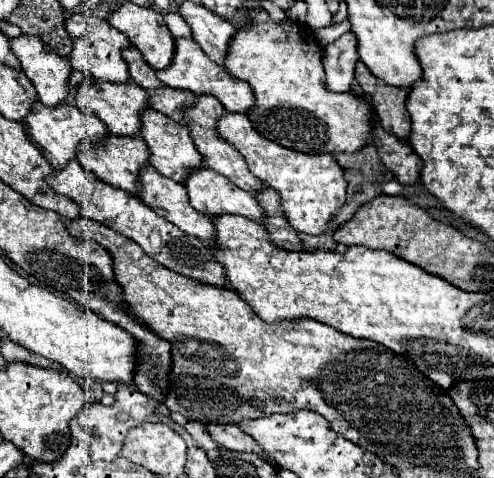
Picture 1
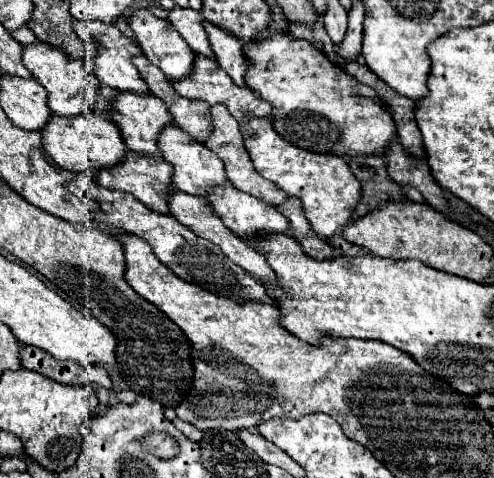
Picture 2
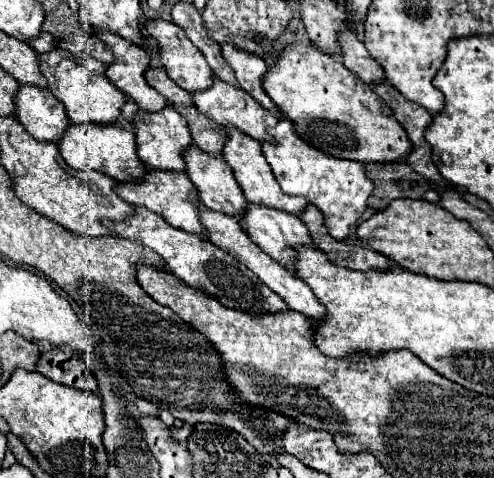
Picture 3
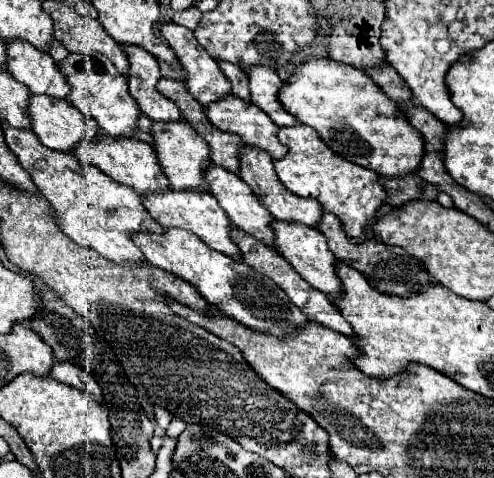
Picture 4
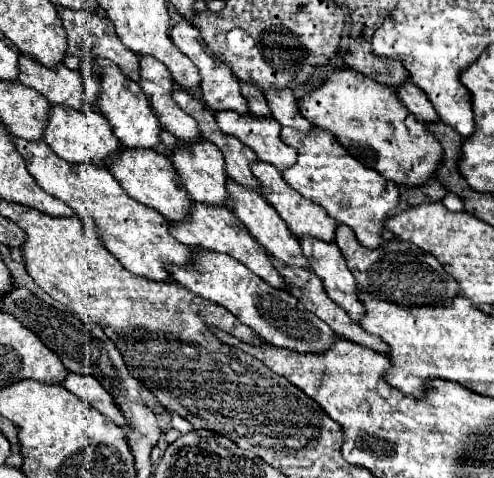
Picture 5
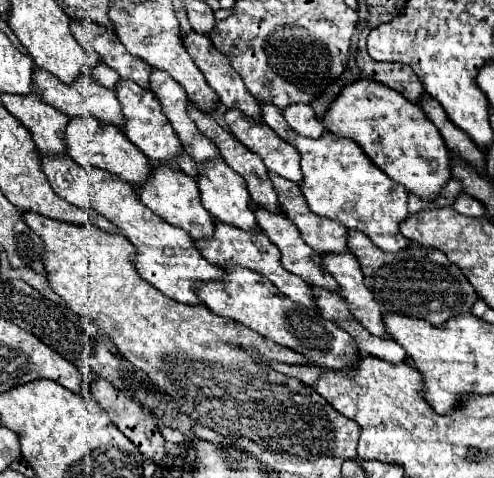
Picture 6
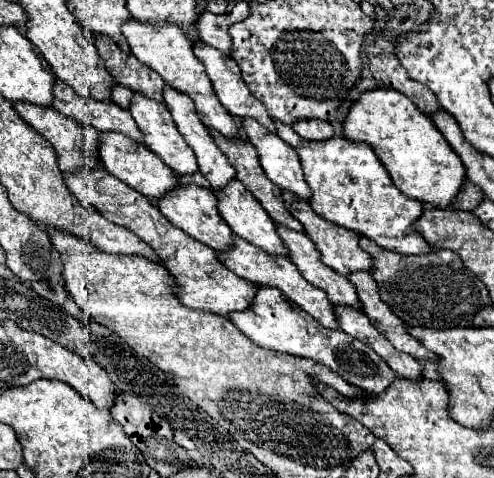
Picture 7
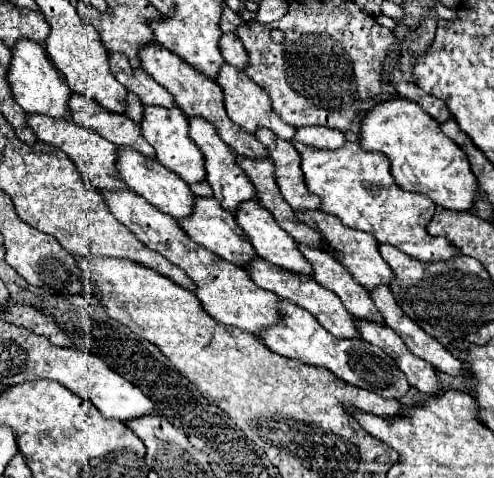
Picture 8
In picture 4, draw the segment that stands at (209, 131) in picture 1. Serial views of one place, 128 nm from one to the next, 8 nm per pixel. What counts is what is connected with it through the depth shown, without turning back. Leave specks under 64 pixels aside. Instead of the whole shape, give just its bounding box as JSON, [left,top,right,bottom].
[238,146,322,226]

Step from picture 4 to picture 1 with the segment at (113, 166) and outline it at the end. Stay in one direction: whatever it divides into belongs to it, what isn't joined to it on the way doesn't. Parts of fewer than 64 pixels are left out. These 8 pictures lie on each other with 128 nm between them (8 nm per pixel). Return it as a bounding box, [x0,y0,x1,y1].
[24,102,108,168]

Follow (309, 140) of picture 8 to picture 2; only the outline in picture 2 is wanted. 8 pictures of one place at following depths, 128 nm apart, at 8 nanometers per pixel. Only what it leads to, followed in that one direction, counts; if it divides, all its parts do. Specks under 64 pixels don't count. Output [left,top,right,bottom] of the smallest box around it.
[204,20,248,86]

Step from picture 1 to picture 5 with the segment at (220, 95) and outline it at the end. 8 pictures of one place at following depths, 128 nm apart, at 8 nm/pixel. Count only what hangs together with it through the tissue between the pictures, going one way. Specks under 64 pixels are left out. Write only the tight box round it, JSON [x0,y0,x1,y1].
[214,110,296,172]

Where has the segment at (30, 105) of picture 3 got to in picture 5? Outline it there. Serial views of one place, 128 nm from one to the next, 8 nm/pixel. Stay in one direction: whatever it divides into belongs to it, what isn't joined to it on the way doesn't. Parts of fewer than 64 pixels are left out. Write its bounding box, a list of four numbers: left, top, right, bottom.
[42,104,120,166]

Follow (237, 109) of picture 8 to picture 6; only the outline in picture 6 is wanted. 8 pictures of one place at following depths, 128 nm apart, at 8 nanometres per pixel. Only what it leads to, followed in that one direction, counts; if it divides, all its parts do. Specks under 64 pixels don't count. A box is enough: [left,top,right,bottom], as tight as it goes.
[182,32,262,122]

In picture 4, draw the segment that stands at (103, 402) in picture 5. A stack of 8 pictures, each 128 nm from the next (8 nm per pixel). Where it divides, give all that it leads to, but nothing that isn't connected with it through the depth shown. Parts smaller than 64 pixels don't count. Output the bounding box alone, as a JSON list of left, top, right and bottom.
[50,360,102,400]

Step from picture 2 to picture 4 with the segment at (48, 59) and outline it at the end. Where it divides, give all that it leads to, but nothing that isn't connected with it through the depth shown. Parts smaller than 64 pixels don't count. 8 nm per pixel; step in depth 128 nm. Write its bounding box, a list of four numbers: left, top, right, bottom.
[60,54,140,136]

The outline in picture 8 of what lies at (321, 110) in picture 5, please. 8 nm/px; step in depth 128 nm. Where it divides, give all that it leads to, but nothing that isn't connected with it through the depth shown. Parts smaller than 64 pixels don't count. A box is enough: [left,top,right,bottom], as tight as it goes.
[360,98,478,212]

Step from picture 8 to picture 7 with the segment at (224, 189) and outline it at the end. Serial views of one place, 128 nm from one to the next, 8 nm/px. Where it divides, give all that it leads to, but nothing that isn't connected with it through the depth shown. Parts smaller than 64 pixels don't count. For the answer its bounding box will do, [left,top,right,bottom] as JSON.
[164,84,236,190]

